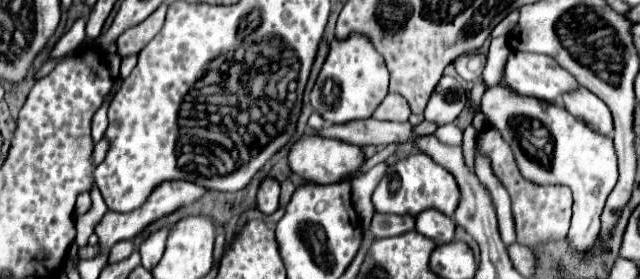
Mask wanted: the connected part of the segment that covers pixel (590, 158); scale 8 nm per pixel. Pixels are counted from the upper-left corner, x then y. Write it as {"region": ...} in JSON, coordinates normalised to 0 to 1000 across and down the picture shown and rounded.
{"region":[[[764,315],[755,337],[752,401],[764,444],[773,444],[773,459],[786,473],[786,502],[798,523],[817,638],[842,667],[883,659],[892,674],[898,731],[886,867],[898,910],[917,910],[936,853],[942,731],[967,638],[958,495],[927,473],[883,387],[858,380],[842,351],[795,337],[789,315]]]}

